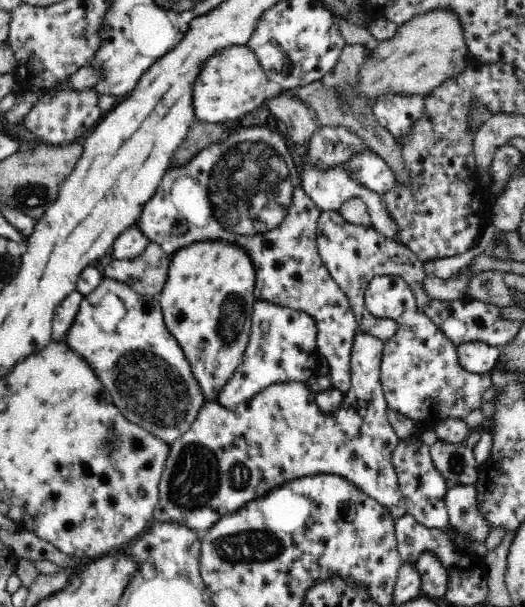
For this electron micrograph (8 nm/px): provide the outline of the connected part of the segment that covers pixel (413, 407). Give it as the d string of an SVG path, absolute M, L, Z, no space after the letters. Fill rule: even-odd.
M375 277L365 297L367 309L375 317L392 319L399 325L395 336L384 342L381 356L380 381L388 408L415 422L431 419L440 423L446 417L464 418L482 406L481 396L491 388L490 372L469 372L461 366L457 347L421 312L413 292L401 277Z

